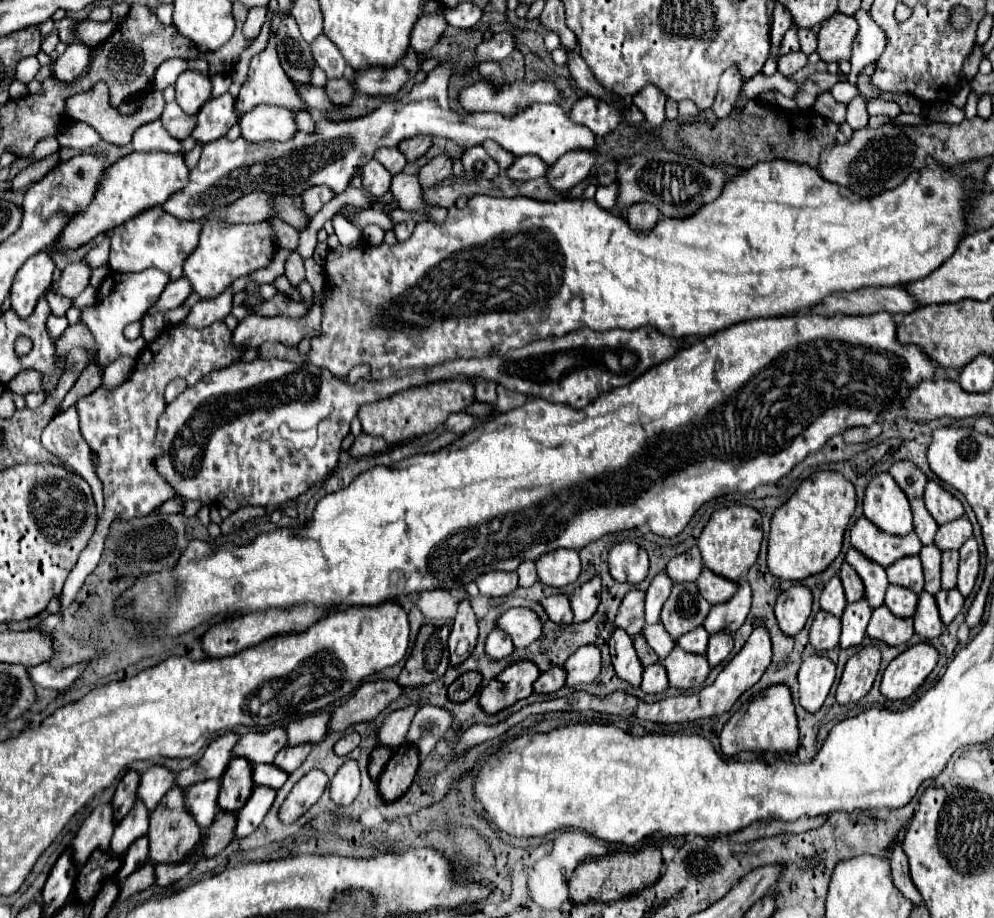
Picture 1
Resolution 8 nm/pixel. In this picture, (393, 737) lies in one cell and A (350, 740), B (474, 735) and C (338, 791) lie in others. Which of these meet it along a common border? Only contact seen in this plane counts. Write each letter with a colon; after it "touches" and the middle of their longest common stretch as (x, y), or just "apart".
A: apart
B: apart
C: apart

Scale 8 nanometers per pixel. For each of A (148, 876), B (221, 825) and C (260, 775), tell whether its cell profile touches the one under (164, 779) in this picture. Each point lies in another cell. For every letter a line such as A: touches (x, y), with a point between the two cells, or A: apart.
A: apart
B: apart
C: apart

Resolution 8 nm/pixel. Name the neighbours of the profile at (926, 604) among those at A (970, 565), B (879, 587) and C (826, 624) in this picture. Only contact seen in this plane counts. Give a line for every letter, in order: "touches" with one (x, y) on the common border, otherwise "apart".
A: apart
B: apart
C: apart

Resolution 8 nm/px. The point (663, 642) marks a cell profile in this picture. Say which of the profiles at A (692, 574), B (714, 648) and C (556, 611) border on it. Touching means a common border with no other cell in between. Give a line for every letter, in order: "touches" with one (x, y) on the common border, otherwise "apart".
A: apart
B: apart
C: apart

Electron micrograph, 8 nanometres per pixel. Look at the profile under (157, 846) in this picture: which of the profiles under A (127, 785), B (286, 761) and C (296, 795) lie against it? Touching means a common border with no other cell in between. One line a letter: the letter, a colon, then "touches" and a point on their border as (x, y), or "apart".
A: apart
B: apart
C: apart

